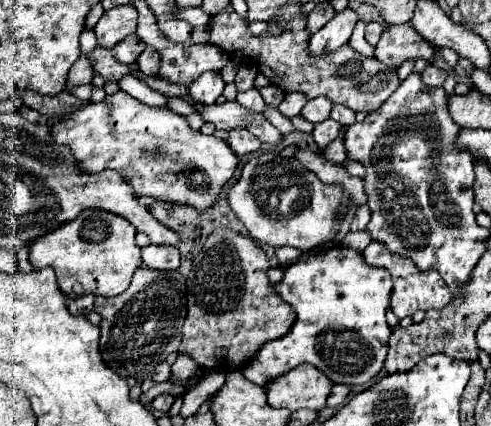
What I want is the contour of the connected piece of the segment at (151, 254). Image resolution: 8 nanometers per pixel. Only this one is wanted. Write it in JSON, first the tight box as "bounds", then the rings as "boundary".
{"bounds":[142,246,180,270],"boundary":[[[146,246],[142,248],[144,266],[154,270],[176,270],[180,266],[180,250],[176,246]]]}

